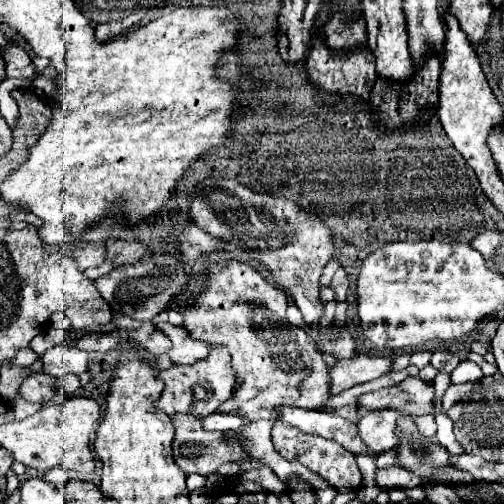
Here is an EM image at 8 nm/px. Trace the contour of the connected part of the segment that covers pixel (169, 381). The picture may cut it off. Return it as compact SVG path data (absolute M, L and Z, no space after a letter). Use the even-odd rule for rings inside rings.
M210 347L210 355L194 365L174 365L166 371L160 371L160 379L164 381L164 391L155 402L155 407L168 415L176 411L190 411L206 417L214 413L236 387L236 375L230 365L230 355L224 347Z

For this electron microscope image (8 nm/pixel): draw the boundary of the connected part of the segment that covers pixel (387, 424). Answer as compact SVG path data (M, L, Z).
M372 411L362 415L358 421L358 433L368 451L376 451L376 455L394 449L400 441L396 435L396 417L398 411Z

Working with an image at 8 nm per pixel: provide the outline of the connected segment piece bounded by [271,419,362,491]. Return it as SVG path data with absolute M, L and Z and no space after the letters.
M280 419L274 423L271 436L275 449L278 449L286 457L286 460L306 463L308 469L312 469L314 473L324 477L336 489L344 489L344 491L356 491L358 489L362 475L360 475L360 469L356 463L356 455L352 455L350 451L346 451L338 443L332 443L328 439L320 439L318 435L302 433L297 427L292 427L290 423L284 423Z

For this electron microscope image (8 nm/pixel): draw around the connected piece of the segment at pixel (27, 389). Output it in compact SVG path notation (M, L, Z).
M30 373L20 385L20 397L24 397L30 403L42 403L42 405L52 405L54 397L58 395L56 379L46 375L46 373Z

